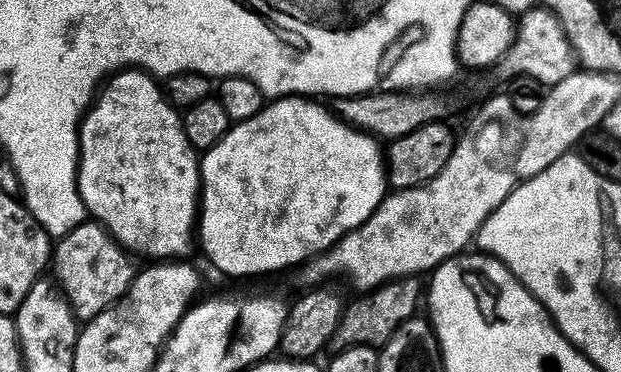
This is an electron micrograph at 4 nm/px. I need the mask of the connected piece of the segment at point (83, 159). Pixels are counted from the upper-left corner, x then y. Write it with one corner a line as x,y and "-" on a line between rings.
123,69
97,92
78,129
78,192
89,218
101,223
127,252
147,255
150,261
170,261
177,256
178,235
191,230
198,218
200,159
184,137
179,112
154,83
155,76
141,69

